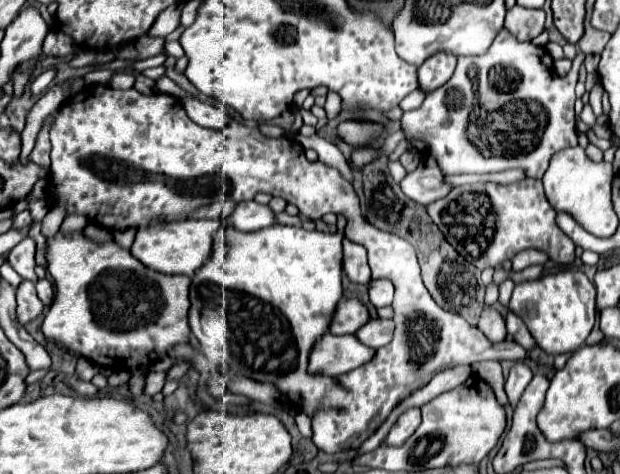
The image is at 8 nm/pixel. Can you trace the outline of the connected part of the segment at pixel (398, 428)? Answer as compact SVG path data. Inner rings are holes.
M409 408L409 410L405 410L397 418L397 422L393 424L393 428L391 428L389 436L385 438L385 442L391 444L391 446L401 446L417 430L419 424L421 424L421 408Z

